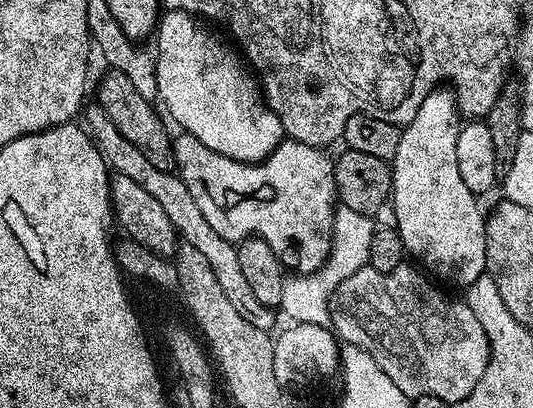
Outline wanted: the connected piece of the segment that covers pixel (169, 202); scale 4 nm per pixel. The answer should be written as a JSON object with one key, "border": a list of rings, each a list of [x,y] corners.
{"border":[[[86,105],[83,110],[83,119],[85,118],[83,126],[97,145],[97,150],[103,156],[105,165],[113,174],[122,174],[130,180],[135,180],[135,184],[139,184],[150,196],[155,196],[155,200],[162,206],[163,212],[167,212],[167,220],[171,220],[178,239],[186,246],[197,248],[207,260],[207,264],[211,264],[211,272],[215,272],[215,280],[219,280],[224,295],[227,296],[227,300],[231,300],[231,304],[239,312],[239,316],[243,316],[243,320],[255,324],[255,328],[266,332],[272,331],[274,311],[268,306],[259,304],[259,300],[255,300],[255,296],[243,276],[243,268],[239,268],[236,245],[223,240],[223,236],[219,236],[219,232],[215,232],[215,228],[211,228],[211,224],[207,224],[207,219],[204,218],[199,204],[195,204],[191,192],[187,192],[187,184],[183,184],[183,180],[176,173],[155,168],[155,164],[151,164],[151,160],[147,160],[147,156],[143,156],[143,152],[139,152],[139,148],[135,148],[135,144],[131,144],[131,140],[126,140],[123,132],[119,132],[119,128],[115,128],[115,124],[111,124],[111,116],[107,116],[107,112],[103,112],[101,106],[89,105]]]}

